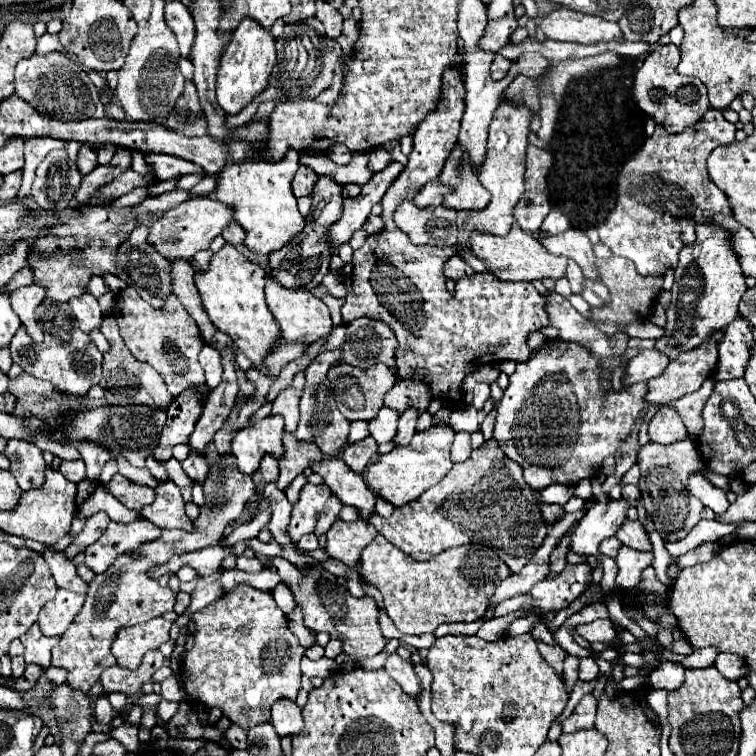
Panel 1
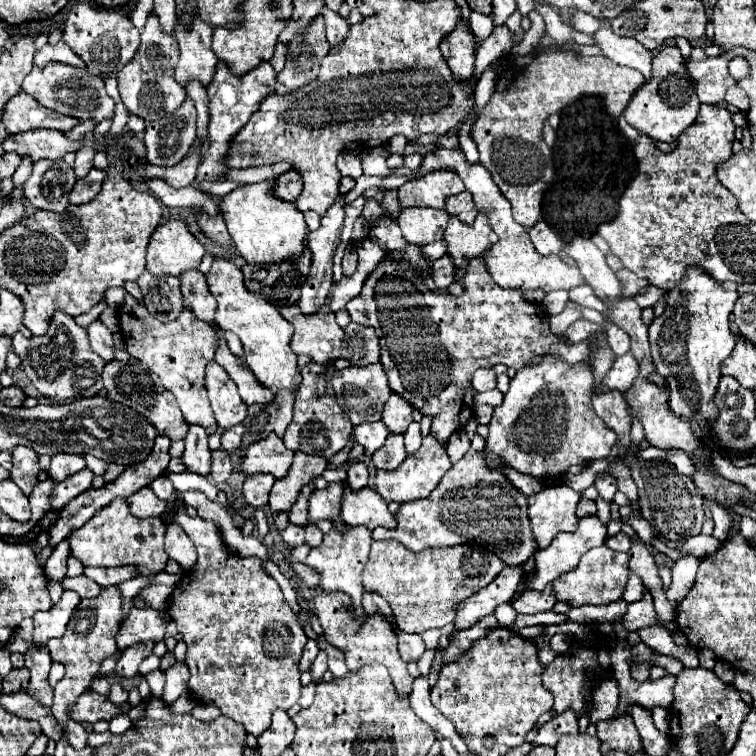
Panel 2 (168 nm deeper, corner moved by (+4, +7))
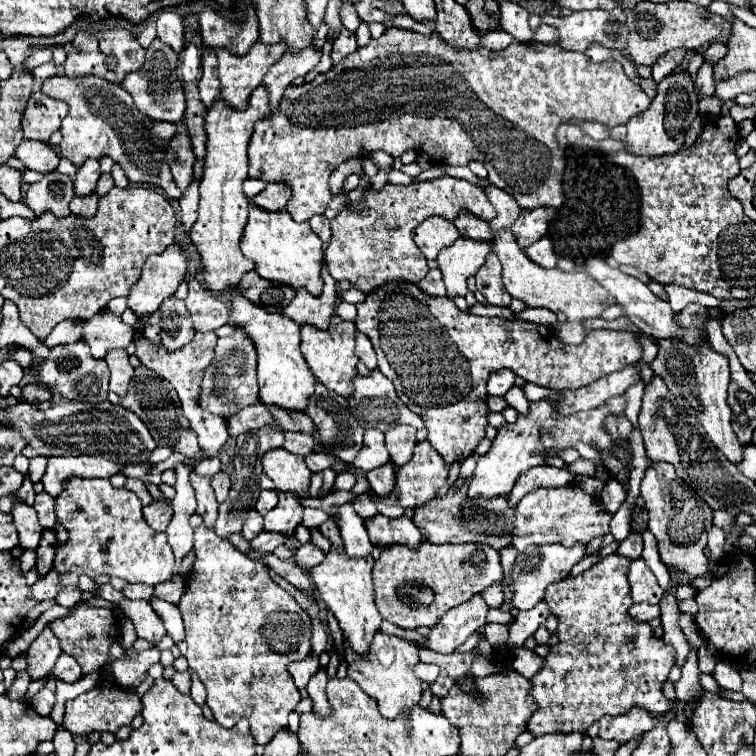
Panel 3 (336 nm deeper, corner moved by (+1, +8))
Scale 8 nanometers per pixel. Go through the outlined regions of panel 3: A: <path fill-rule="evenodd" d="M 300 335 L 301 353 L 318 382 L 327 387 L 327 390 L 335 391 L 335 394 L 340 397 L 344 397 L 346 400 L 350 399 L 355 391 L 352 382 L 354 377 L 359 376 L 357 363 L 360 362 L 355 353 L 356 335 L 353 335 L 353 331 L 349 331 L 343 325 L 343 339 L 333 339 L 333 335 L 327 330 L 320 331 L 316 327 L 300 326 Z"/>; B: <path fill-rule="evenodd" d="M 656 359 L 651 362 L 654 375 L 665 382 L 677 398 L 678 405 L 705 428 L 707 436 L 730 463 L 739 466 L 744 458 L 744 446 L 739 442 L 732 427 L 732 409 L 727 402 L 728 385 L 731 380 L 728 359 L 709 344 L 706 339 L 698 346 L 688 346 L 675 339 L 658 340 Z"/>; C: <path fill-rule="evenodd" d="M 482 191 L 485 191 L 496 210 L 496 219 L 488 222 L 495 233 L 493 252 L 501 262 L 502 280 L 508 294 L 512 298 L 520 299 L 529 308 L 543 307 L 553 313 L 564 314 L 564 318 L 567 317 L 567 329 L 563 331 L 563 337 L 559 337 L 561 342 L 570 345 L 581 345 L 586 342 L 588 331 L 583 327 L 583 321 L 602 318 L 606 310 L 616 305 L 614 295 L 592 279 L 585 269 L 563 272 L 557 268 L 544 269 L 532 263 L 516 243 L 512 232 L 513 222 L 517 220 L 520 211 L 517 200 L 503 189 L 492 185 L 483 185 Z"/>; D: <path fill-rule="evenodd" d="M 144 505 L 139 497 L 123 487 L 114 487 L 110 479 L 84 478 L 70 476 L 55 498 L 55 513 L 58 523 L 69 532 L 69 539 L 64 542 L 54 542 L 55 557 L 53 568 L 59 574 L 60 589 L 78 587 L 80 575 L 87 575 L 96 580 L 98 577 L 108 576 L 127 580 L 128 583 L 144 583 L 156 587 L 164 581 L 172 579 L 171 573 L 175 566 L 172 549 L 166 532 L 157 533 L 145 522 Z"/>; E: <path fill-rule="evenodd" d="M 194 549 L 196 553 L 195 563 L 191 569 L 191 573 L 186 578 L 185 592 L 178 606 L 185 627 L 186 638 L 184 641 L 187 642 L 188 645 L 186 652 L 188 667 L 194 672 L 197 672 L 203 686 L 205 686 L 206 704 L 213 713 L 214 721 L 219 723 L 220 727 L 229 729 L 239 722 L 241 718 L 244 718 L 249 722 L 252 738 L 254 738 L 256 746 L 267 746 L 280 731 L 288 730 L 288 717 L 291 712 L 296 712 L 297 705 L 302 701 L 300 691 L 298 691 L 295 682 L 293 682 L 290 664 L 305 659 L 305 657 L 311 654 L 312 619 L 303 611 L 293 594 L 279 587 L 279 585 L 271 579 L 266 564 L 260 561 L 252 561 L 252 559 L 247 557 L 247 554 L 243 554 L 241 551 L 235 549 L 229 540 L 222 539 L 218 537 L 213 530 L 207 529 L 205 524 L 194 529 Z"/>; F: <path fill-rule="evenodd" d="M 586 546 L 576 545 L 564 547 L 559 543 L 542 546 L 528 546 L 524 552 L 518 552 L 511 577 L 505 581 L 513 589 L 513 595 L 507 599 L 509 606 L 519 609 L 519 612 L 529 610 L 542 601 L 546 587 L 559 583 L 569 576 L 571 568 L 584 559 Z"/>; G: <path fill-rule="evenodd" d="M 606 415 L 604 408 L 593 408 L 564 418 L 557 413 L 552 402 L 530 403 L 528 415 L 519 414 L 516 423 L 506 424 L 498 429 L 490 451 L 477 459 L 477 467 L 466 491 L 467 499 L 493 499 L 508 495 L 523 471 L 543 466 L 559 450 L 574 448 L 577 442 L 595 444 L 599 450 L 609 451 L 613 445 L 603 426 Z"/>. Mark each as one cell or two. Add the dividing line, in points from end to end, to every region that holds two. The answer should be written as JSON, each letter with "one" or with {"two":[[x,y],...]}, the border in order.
{"A":"one","B":"one","C":"one","D":"one","E":"one","F":"one","G":"one"}

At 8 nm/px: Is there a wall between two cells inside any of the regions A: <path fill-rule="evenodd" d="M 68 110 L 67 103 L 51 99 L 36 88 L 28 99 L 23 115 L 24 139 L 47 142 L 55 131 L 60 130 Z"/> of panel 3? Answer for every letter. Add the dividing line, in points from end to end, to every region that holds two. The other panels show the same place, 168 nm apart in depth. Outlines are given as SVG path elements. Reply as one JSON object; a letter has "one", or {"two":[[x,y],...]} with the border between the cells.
{"A":"one"}

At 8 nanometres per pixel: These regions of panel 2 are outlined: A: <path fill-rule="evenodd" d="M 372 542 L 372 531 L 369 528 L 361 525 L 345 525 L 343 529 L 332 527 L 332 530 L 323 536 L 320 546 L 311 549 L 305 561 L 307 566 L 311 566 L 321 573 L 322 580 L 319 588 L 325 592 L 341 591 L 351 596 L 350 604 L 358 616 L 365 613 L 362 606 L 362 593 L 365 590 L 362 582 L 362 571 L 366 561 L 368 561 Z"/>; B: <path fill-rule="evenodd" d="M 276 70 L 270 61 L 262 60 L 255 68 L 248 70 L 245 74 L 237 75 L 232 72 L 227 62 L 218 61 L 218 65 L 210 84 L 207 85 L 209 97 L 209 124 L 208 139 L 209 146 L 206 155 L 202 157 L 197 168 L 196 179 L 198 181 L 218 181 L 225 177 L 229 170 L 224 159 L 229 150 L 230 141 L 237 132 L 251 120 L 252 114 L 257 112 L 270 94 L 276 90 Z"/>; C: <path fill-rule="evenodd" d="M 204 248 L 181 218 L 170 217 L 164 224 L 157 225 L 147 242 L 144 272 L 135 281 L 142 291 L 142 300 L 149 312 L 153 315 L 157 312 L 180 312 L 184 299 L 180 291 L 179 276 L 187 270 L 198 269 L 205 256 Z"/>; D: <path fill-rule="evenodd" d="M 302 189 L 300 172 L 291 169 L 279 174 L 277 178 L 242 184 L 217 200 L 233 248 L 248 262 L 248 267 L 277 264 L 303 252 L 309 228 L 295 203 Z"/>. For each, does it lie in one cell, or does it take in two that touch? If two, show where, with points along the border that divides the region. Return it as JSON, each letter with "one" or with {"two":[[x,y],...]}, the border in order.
{"A":"one","B":"one","C":{"two":[[145,269],[153,275],[170,274],[178,277]]},"D":{"two":[[276,178],[274,192],[280,198],[294,202]]}}

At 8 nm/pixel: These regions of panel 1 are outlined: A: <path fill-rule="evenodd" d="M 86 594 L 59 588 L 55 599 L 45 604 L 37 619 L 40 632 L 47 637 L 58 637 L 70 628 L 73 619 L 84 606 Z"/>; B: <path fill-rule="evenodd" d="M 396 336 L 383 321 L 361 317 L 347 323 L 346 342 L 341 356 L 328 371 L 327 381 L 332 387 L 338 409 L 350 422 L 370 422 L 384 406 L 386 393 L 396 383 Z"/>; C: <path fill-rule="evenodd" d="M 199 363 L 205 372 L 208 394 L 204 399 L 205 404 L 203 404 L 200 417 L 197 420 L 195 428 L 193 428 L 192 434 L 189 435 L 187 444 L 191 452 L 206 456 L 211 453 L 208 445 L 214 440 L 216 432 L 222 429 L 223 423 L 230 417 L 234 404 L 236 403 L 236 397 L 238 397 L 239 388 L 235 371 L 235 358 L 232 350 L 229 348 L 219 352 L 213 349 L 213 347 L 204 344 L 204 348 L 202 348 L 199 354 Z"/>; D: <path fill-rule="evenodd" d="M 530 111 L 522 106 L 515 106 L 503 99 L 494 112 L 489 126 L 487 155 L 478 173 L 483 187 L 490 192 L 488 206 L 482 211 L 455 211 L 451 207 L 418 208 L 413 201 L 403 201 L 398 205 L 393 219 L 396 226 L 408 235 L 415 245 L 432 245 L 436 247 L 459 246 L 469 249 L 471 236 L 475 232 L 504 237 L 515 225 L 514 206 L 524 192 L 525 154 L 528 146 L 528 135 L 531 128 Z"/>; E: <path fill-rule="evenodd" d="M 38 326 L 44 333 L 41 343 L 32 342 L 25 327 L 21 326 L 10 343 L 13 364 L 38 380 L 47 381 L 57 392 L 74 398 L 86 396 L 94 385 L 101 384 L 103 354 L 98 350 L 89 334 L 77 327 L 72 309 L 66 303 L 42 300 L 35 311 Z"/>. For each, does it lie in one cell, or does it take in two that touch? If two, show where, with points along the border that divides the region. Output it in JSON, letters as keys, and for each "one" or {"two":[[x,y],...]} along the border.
{"A":"one","B":{"two":[[334,365],[346,363],[351,366],[366,368],[372,364],[383,363],[394,370]]},"C":{"two":[[221,352],[222,379],[217,386],[208,391]]},"D":{"two":[[457,212],[455,221],[457,245]]},"E":"one"}

